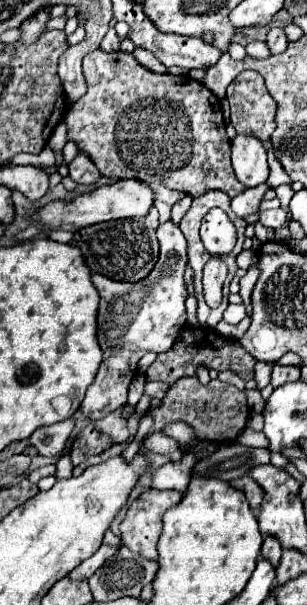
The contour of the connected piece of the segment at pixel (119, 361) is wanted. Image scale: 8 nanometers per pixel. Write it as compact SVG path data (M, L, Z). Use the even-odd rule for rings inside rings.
M167 220L156 230L156 236L161 244L161 254L147 278L141 282L115 282L105 276L93 274L93 284L99 290L101 304L97 316L97 338L103 350L103 362L95 382L89 386L85 400L81 402L81 414L91 422L107 416L109 412L125 406L129 384L137 372L137 362L145 352L167 352L179 330L183 330L187 322L185 300L189 296L183 272L187 266L187 240L180 227Z

